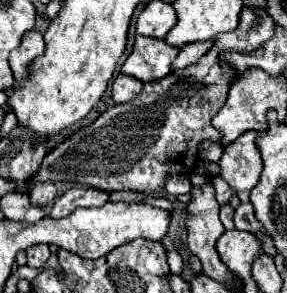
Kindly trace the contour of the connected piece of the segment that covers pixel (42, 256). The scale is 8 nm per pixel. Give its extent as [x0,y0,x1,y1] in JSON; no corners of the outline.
[26,243,50,269]

